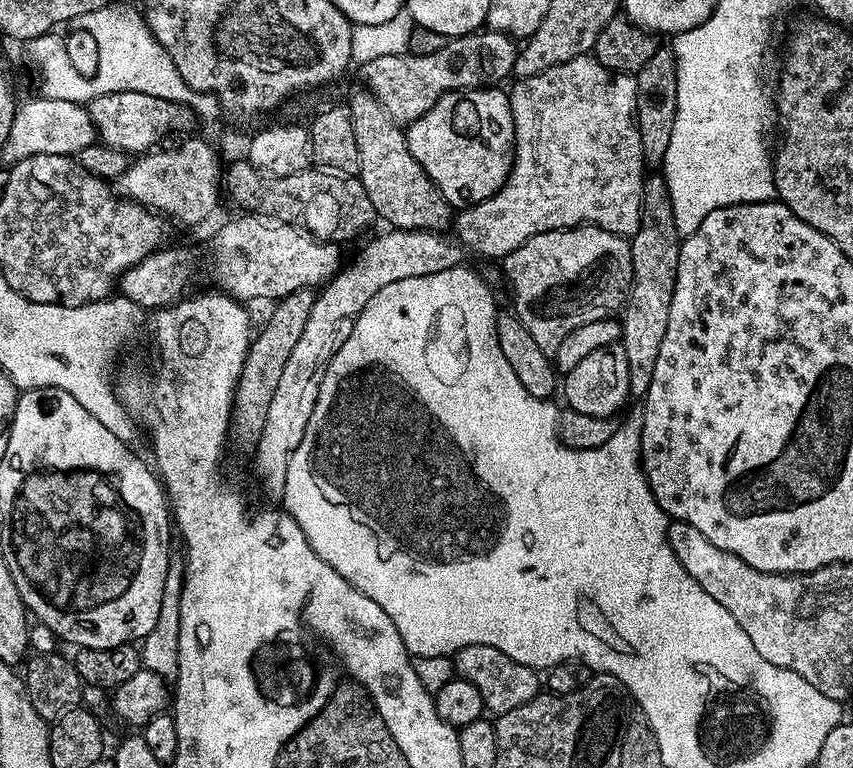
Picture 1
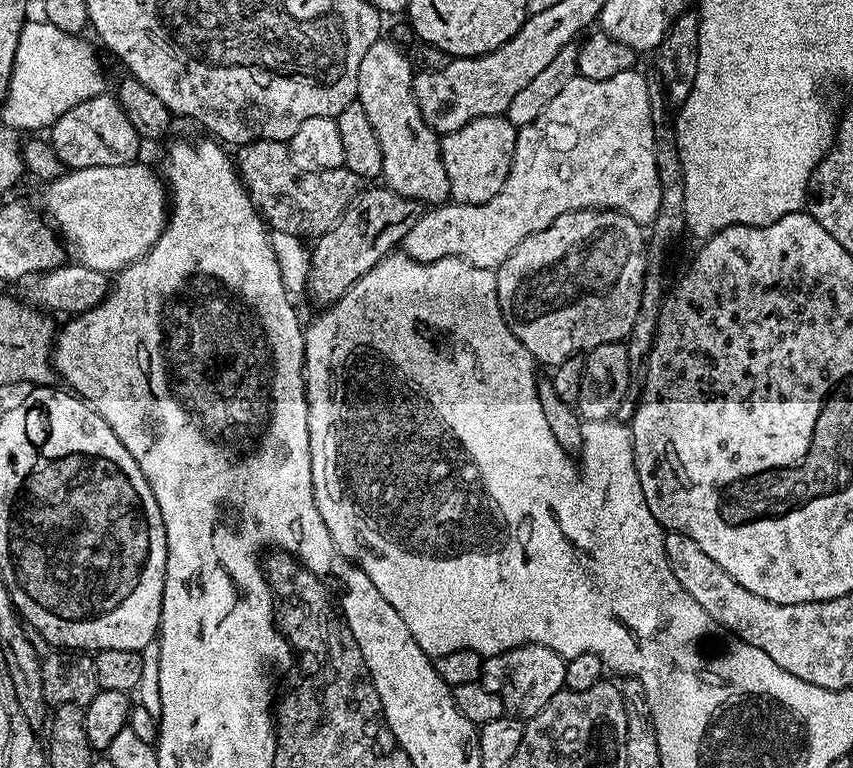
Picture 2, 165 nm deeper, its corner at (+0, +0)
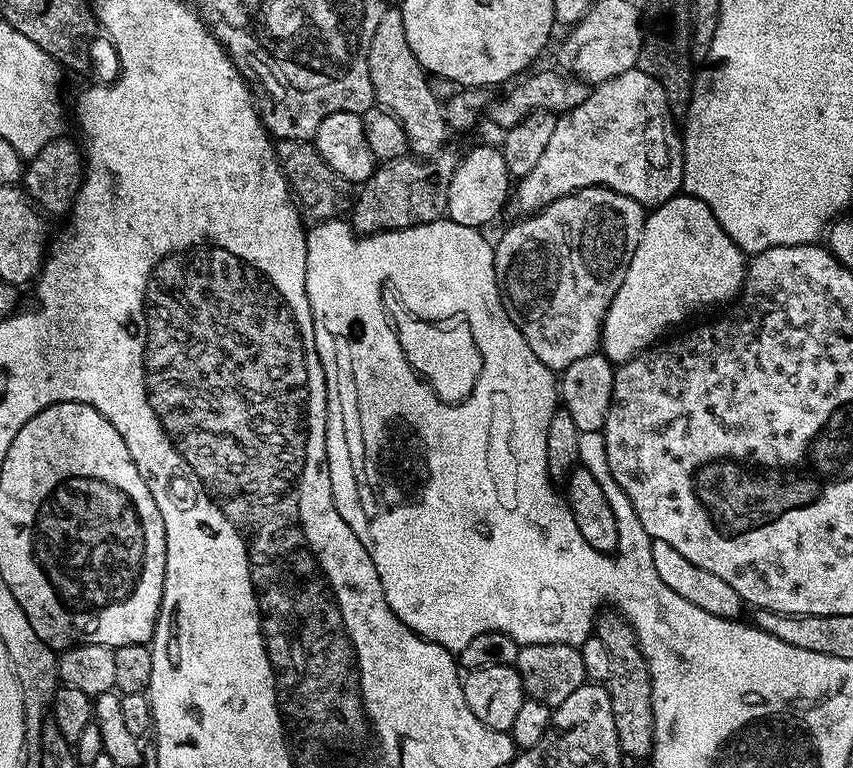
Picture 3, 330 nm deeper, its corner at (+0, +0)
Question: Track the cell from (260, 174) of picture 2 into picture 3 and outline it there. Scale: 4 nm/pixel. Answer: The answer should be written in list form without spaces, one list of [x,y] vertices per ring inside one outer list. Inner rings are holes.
[[[281,140],[278,155],[284,166],[288,186],[305,221],[338,220],[351,209],[354,203],[354,186],[320,157],[315,143]]]

